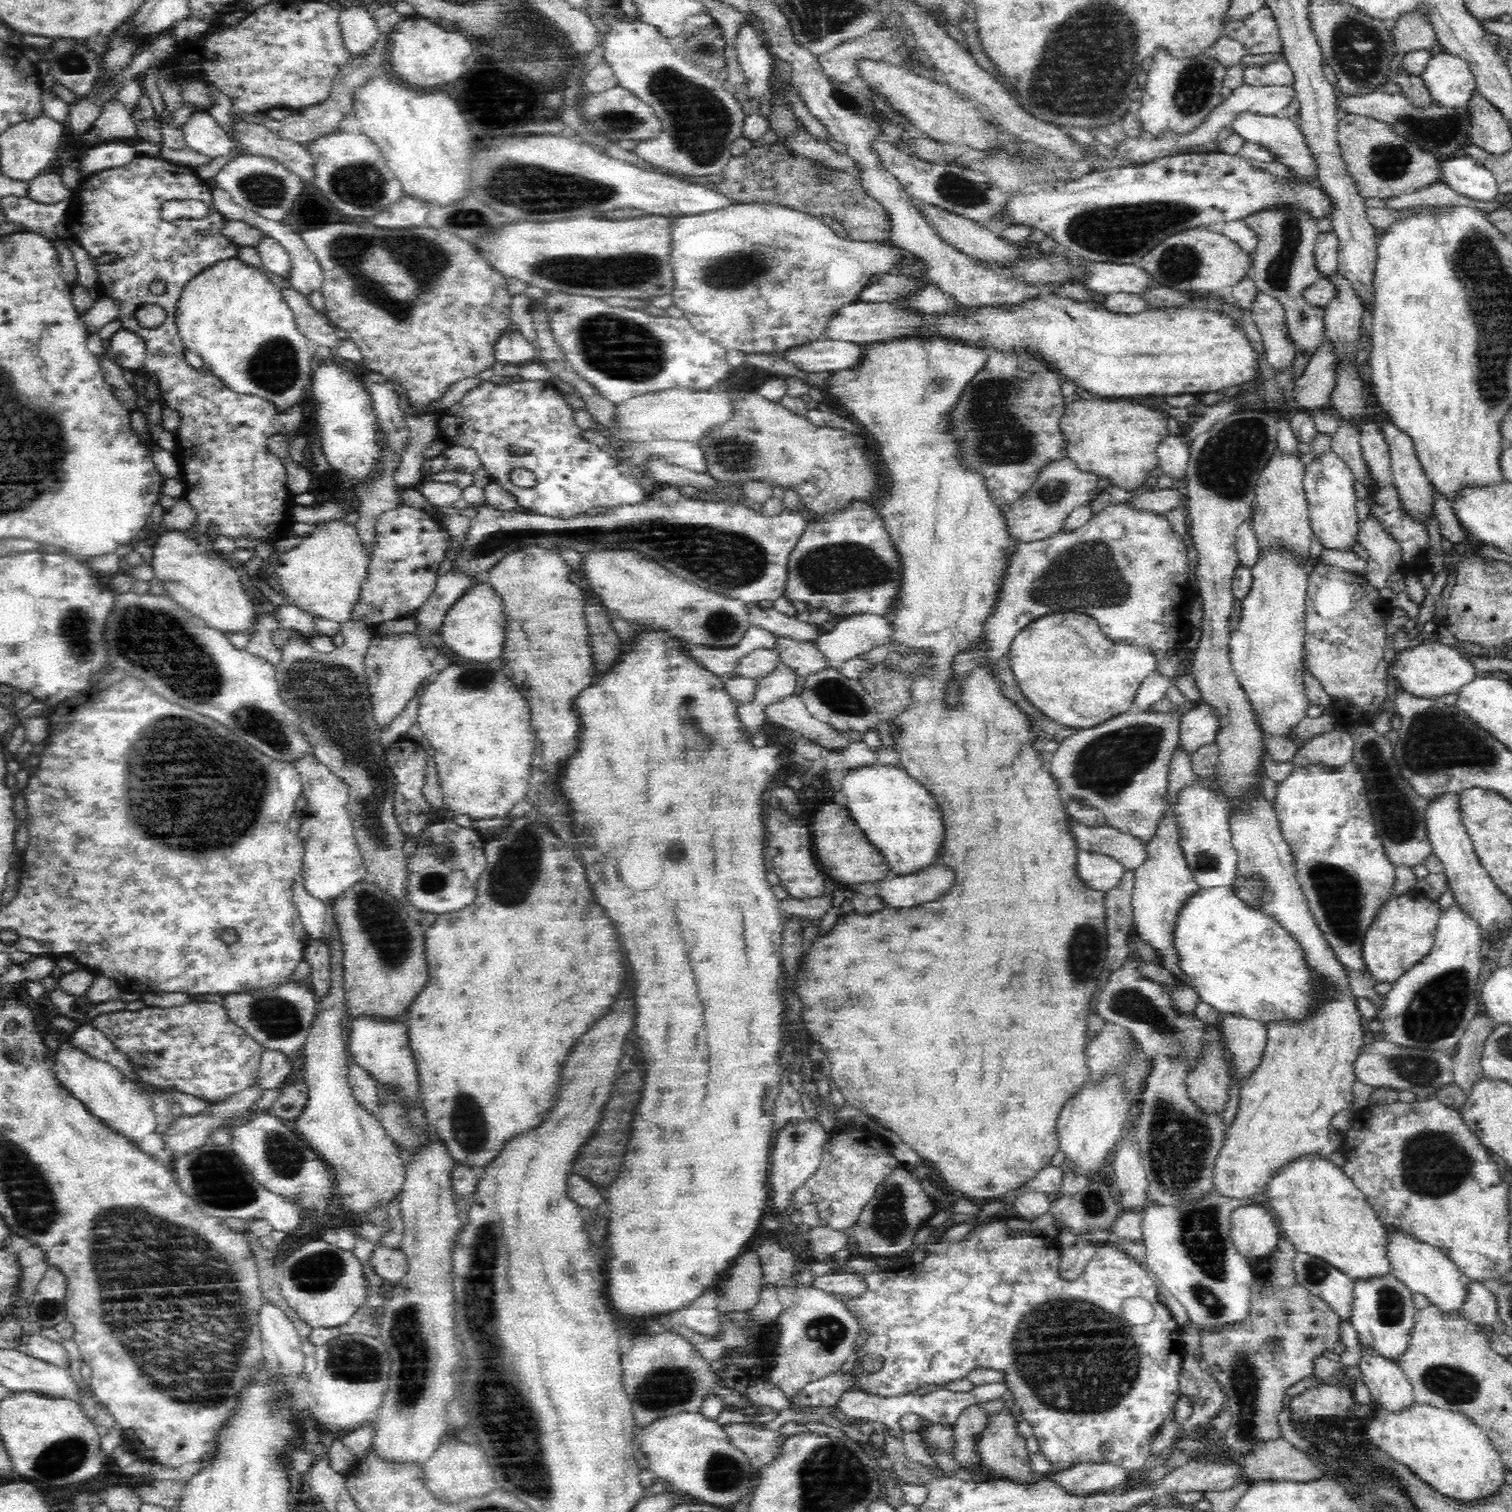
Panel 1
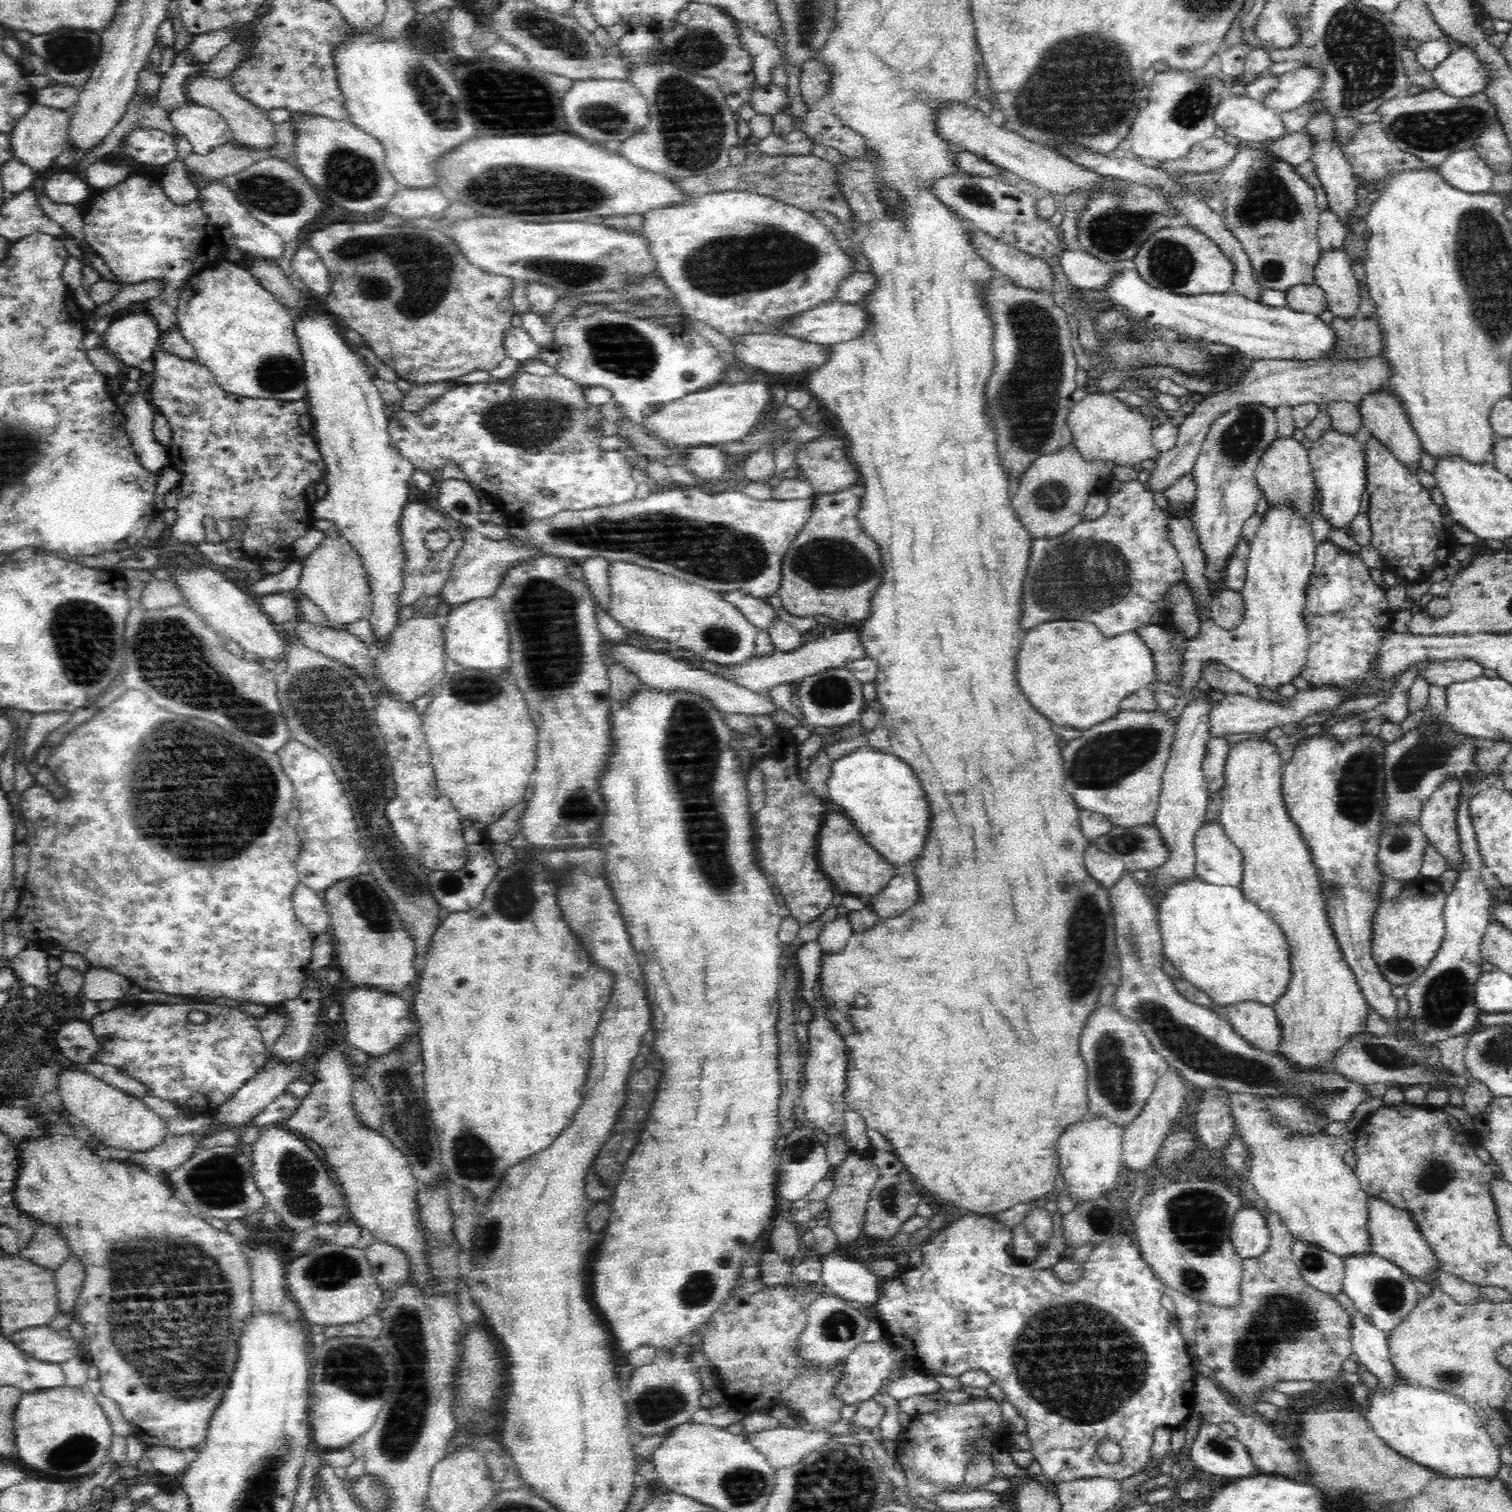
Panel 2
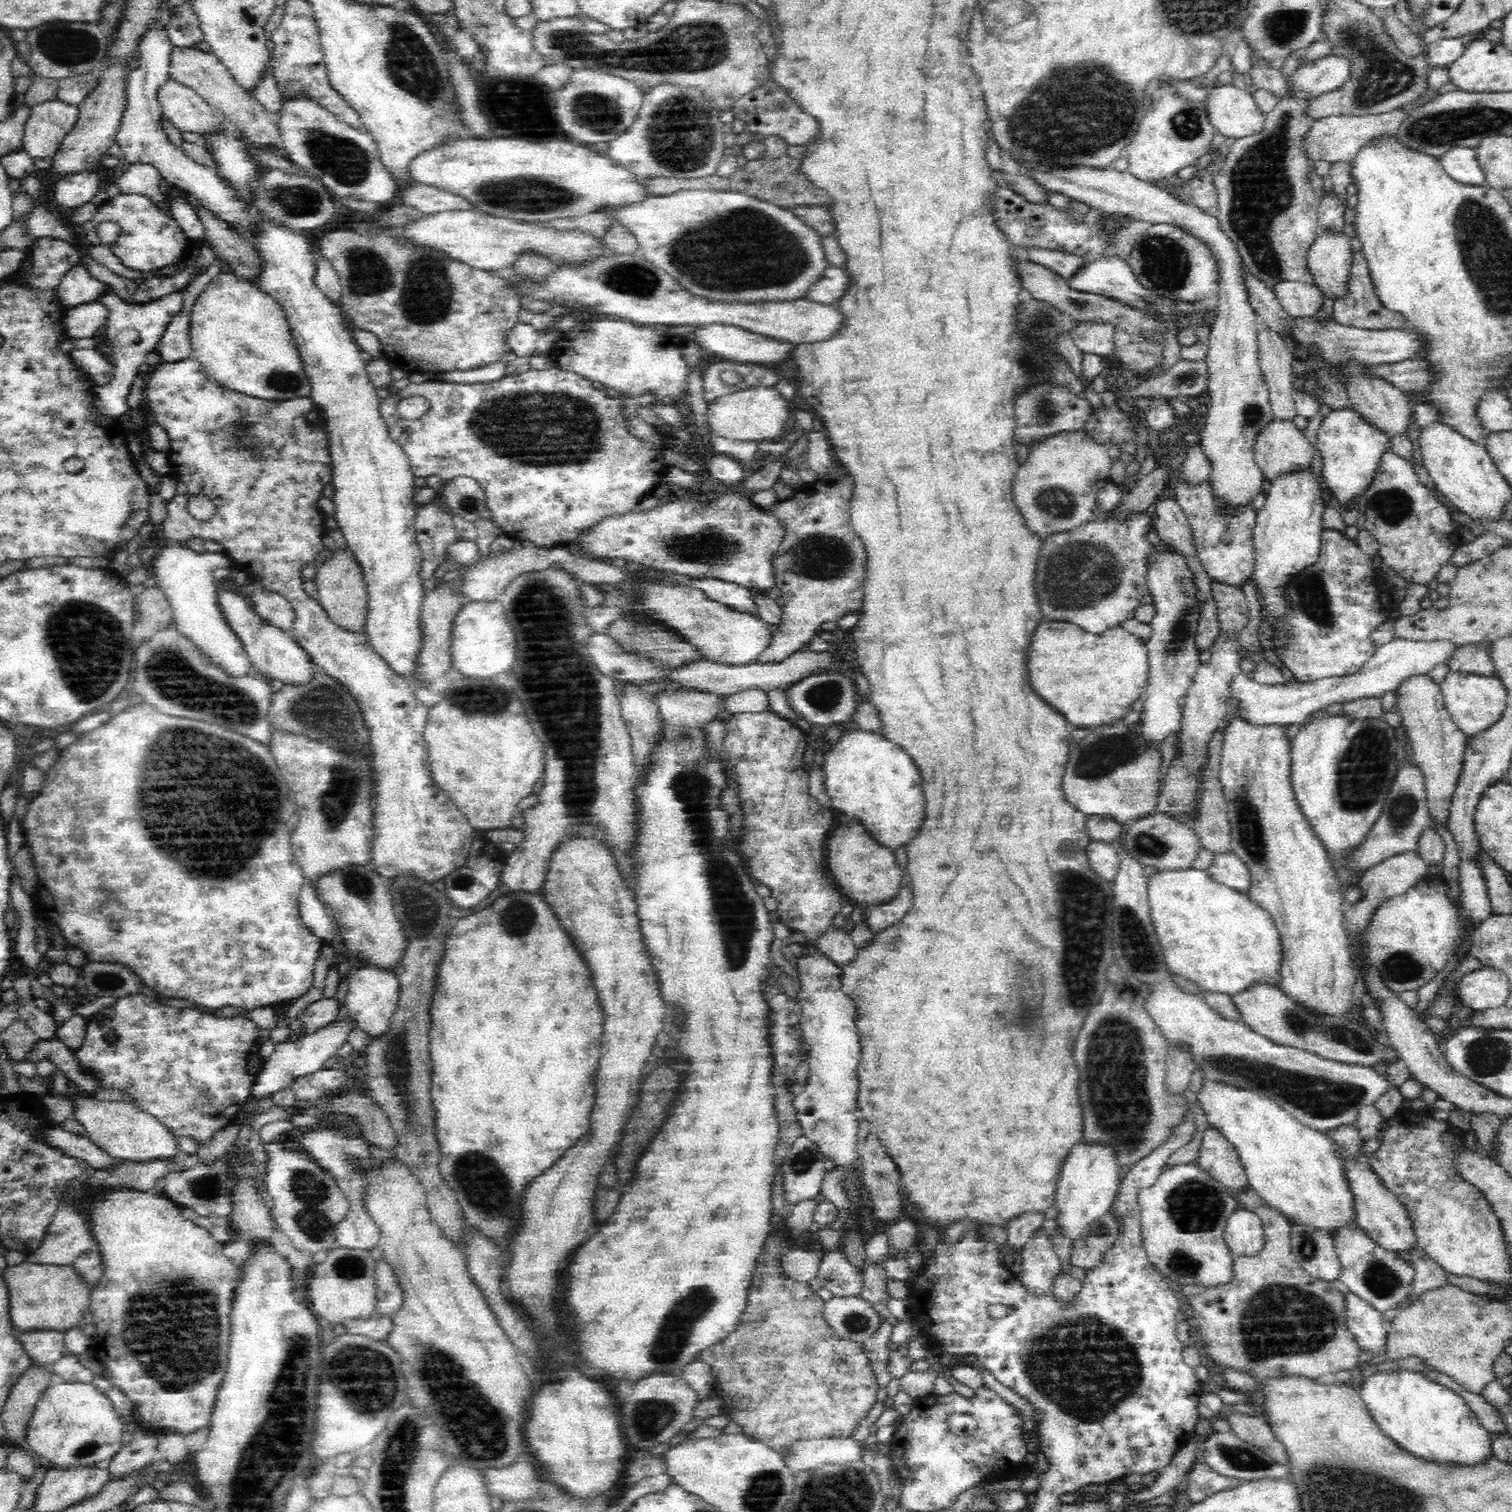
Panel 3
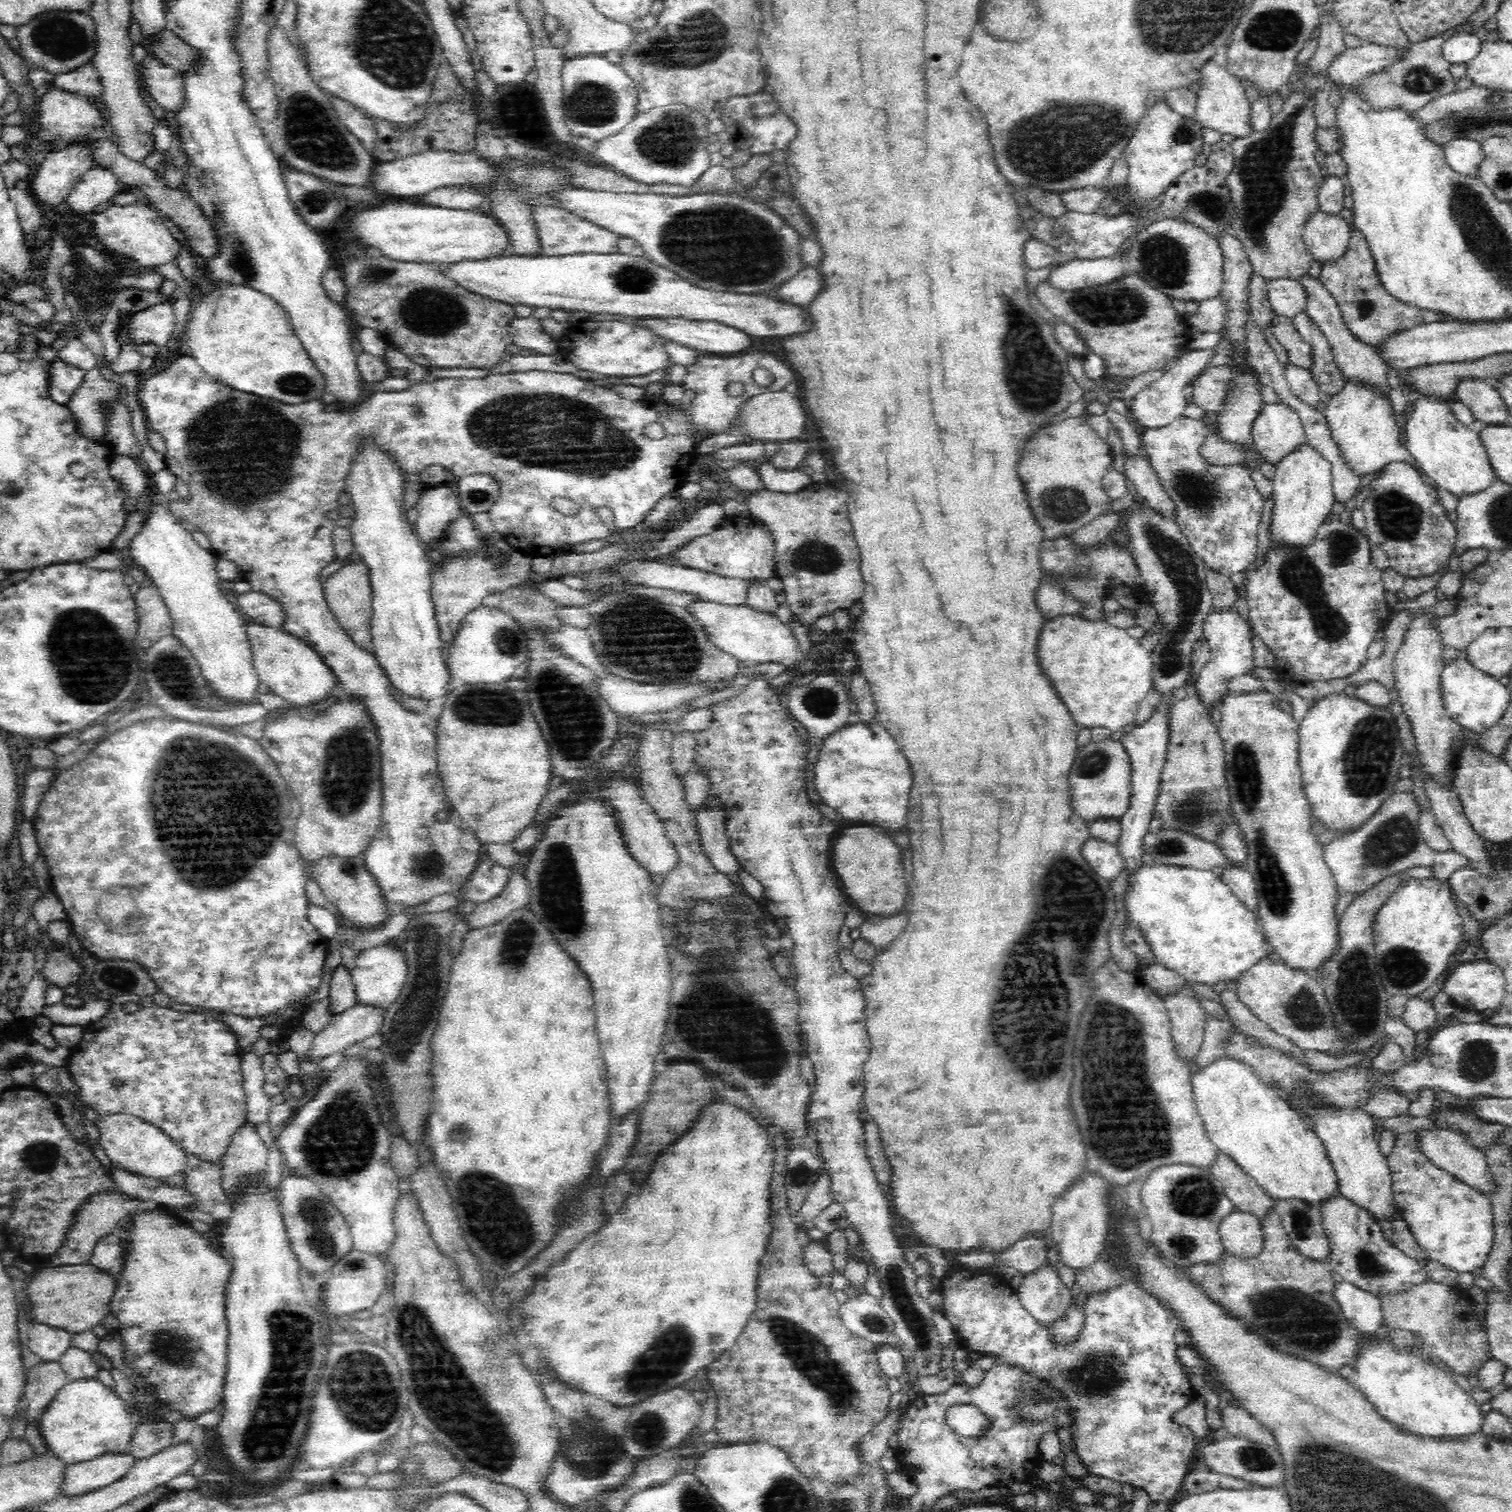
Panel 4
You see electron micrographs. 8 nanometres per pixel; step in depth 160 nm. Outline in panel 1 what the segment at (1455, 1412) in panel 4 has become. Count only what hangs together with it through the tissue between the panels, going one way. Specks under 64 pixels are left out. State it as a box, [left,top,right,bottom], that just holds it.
[1366,1404,1506,1501]

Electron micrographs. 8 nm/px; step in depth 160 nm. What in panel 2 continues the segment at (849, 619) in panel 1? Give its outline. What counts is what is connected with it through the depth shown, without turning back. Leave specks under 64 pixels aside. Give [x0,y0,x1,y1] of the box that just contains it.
[720,627,866,695]

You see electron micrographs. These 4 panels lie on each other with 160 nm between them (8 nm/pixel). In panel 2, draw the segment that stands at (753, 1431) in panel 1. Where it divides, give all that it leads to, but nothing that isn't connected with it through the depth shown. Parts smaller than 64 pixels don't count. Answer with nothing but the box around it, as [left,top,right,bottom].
[746,1427,831,1469]

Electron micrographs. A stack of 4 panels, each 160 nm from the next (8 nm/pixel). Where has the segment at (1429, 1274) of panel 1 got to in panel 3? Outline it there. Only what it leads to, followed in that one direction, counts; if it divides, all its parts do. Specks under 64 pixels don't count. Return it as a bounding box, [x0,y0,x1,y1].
[1324,1126,1419,1252]

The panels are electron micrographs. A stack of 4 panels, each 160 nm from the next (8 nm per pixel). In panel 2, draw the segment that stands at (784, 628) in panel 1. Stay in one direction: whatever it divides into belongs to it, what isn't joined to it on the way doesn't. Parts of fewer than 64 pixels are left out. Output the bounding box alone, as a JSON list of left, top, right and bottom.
[724,591,779,630]

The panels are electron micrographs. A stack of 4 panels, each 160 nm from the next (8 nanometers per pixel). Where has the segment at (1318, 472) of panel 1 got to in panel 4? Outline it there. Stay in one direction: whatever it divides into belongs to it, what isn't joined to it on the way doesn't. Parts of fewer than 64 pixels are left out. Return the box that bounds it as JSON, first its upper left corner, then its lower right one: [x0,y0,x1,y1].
[1323,382,1416,476]

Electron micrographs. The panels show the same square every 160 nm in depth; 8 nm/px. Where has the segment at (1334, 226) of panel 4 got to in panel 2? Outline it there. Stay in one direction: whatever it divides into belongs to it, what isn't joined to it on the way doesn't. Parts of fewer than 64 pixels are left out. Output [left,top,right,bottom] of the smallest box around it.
[1314,248,1361,318]

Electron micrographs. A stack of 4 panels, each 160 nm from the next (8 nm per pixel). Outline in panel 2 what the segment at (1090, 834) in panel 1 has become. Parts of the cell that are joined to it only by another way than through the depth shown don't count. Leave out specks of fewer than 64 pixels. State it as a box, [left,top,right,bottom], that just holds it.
[1090,824,1168,873]

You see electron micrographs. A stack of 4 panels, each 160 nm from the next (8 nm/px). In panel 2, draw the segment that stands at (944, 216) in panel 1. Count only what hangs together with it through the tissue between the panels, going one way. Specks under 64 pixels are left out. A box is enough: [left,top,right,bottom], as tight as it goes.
[968,228,1052,293]

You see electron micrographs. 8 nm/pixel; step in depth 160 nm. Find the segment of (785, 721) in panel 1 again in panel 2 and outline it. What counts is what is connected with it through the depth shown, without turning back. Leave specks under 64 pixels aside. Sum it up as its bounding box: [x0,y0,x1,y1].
[602,643,780,717]

